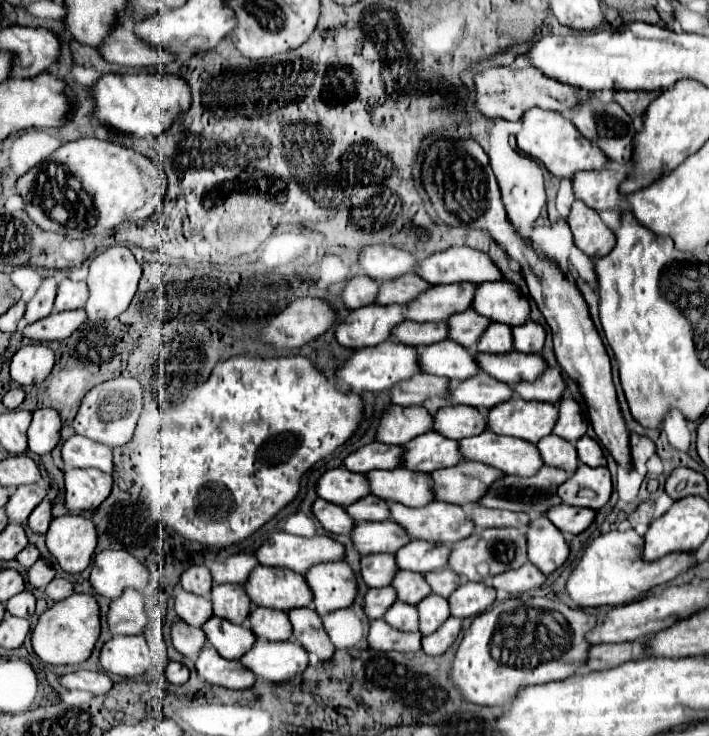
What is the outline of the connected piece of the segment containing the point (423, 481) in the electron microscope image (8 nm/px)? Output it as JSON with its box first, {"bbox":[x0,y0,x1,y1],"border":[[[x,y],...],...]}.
{"bbox":[365,469,429,507],"border":[[[387,469],[387,471],[369,471],[365,475],[371,495],[385,501],[397,501],[409,507],[421,507],[429,503],[429,475],[413,473],[409,469]]]}

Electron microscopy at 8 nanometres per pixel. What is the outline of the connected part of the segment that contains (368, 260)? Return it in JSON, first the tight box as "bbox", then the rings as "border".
{"bbox":[359,245,415,281],"border":[[[369,245],[359,253],[359,267],[375,281],[387,281],[413,271],[415,257],[393,245]]]}

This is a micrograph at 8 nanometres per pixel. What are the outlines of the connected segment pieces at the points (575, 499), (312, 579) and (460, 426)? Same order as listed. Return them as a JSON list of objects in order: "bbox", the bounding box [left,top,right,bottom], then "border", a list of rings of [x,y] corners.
[{"bbox":[557,463,611,511],"border":[[[579,463],[577,471],[557,489],[565,505],[587,507],[597,511],[611,497],[611,475],[607,467],[589,467]]]},{"bbox":[305,561,357,615],"border":[[[345,561],[319,563],[305,573],[305,581],[313,593],[313,609],[319,615],[351,607],[357,595],[357,581]]]},{"bbox":[431,405,485,439],"border":[[[447,405],[433,415],[431,431],[447,439],[465,439],[485,431],[485,415],[467,405]]]}]

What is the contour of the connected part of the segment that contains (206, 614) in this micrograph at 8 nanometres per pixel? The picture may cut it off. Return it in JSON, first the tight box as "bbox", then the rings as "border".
{"bbox":[173,587,213,627],"border":[[[179,587],[173,593],[173,607],[179,619],[183,619],[187,625],[193,625],[193,627],[201,627],[213,615],[213,609],[207,597],[183,591]]]}

